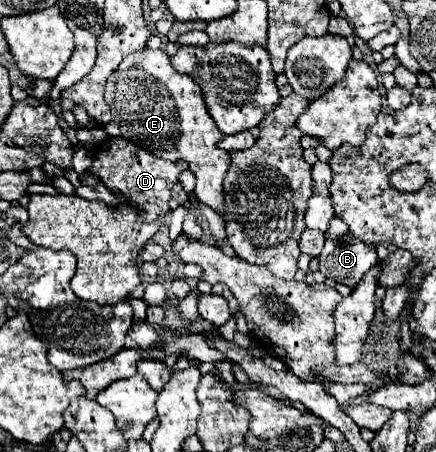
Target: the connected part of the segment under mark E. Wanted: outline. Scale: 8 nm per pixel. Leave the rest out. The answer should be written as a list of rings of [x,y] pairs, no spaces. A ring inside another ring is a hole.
[[[146,47],[128,55],[110,75],[104,97],[110,105],[112,119],[120,125],[122,137],[134,145],[146,147],[158,157],[184,159],[196,177],[196,199],[212,207],[226,221],[222,181],[230,167],[230,155],[218,147],[218,141],[224,135],[216,129],[216,123],[204,105],[200,87],[192,77],[176,73],[162,49],[152,51]]]

